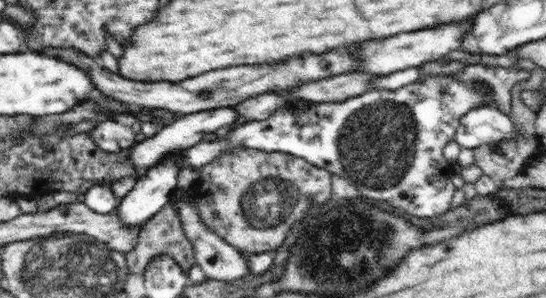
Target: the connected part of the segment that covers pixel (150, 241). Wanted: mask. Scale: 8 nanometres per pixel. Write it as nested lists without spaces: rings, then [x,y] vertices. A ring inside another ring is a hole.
[[[177,194],[173,195],[169,199],[169,202],[140,228],[135,244],[132,246],[132,249],[125,254],[129,273],[143,275],[149,262],[151,262],[153,258],[157,258],[157,256],[163,256],[163,254],[172,258],[176,264],[180,266],[180,269],[186,273],[191,270],[191,264],[196,264],[197,259],[195,259],[193,245],[191,245],[191,241],[187,239],[185,231],[183,231],[183,225],[181,225],[181,217],[179,217],[179,213],[177,213],[177,209],[175,209],[175,200],[177,197]]]

